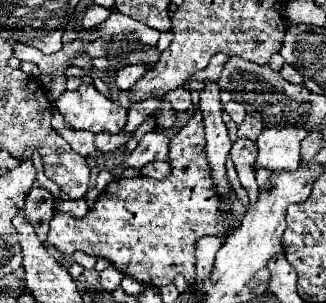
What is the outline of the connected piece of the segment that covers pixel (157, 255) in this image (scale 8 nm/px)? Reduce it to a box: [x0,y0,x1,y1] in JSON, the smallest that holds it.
[47,109,225,287]

